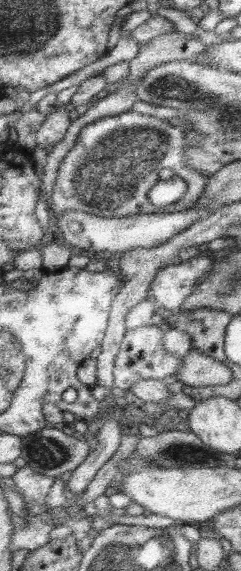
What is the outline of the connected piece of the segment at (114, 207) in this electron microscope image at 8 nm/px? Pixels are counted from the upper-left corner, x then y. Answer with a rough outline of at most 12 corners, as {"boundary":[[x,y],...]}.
{"boundary":[[132,111],[85,126],[49,207],[153,214],[170,168],[192,206],[208,176],[185,164],[182,128]]}

